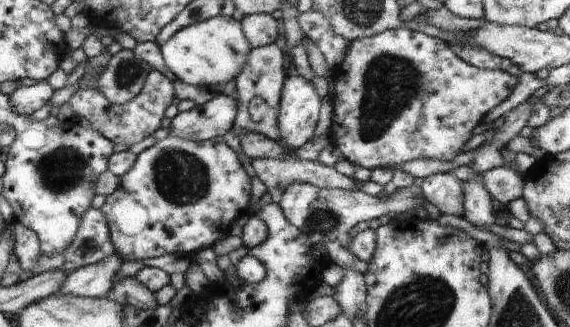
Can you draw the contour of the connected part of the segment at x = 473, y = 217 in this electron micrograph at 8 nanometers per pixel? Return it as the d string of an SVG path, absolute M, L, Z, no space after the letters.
M474 175L474 179L470 181L462 181L462 207L464 209L465 219L479 227L492 227L498 223L494 214L491 196L484 189L484 185L480 183L480 177Z

